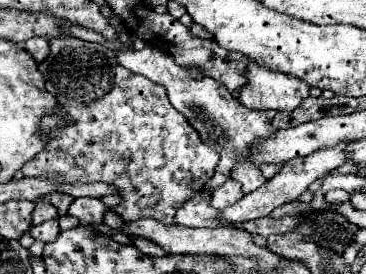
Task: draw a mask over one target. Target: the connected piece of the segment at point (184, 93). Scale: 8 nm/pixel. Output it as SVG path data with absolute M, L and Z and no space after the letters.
M145 47L141 51L127 49L127 51L117 51L115 57L117 57L117 63L123 65L125 69L163 85L169 91L171 105L179 113L185 115L185 119L199 133L201 141L205 145L209 145L221 157L213 179L205 185L207 191L215 191L217 187L221 187L227 181L227 177L231 175L231 167L253 151L251 145L257 139L267 139L277 133L277 127L273 127L275 111L255 113L251 109L243 109L243 105L239 105L239 101L219 81L215 81L211 77L193 79L183 67L175 65L175 61L169 57L169 53L163 53L161 49L155 49L155 47Z

